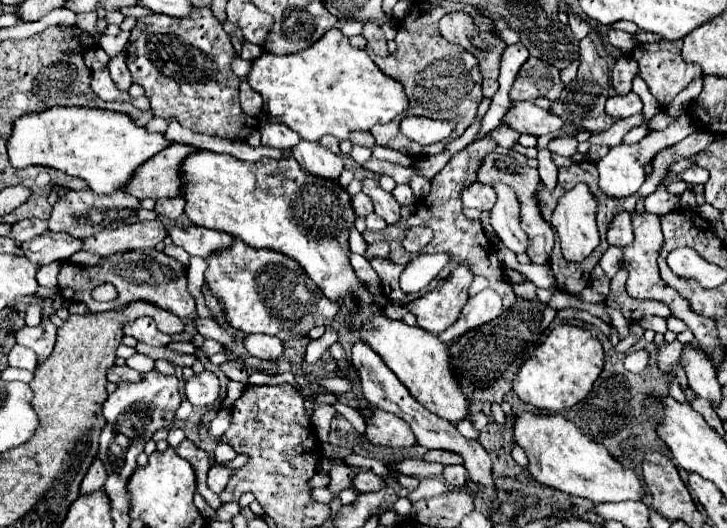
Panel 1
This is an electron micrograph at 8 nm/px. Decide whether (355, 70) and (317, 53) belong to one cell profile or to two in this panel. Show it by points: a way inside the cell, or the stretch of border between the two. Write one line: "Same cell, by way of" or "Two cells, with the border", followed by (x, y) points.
Same cell, by way of (338, 67), (317, 55)

